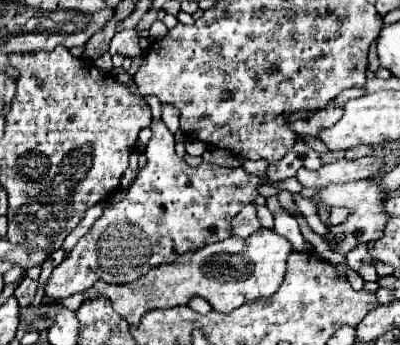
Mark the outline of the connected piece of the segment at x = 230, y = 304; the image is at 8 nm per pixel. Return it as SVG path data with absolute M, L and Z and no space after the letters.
M259 229L247 239L229 237L225 241L205 245L201 251L181 255L171 265L159 265L147 275L137 279L137 283L105 283L97 281L85 291L87 299L105 297L113 303L113 309L133 327L141 321L145 311L169 309L177 305L187 305L193 297L203 297L215 311L231 313L249 299L271 297L277 293L285 275L285 261L291 253L291 243L269 229Z

